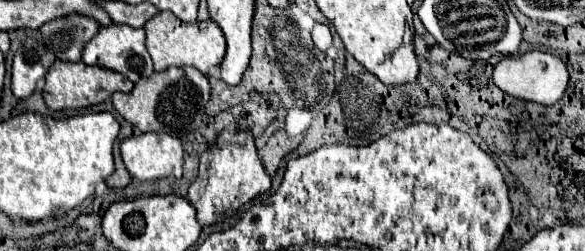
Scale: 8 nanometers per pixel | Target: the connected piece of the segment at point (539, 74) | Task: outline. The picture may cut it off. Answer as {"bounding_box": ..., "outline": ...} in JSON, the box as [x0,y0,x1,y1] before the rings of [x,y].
{"bounding_box":[493,50,569,106],"outline":[[[529,50],[525,54],[505,56],[503,60],[499,60],[493,70],[493,82],[503,92],[507,92],[515,98],[551,106],[563,96],[563,92],[569,84],[569,72],[567,72],[567,66],[557,56],[553,56],[549,52],[541,52],[541,50]]]}

